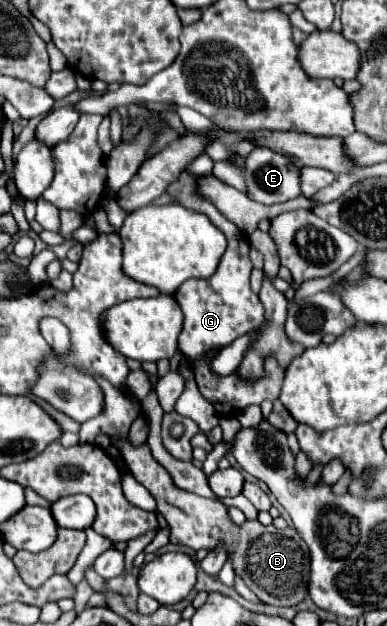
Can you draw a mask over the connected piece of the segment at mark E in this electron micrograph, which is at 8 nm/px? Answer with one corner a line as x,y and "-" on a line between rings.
254,148
244,160
246,196
260,204
288,202
300,196
300,170
284,154

